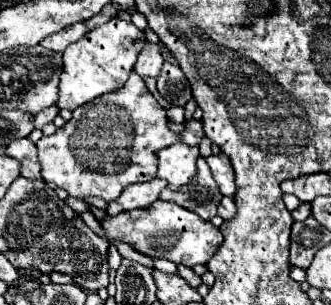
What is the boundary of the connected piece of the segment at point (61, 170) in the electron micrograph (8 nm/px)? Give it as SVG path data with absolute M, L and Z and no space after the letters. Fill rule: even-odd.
M133 72L123 90L103 94L79 106L69 122L37 142L41 178L67 190L73 198L97 196L111 202L119 198L125 186L153 180L159 164L157 152L175 142L181 142L181 134L169 128L167 112Z

